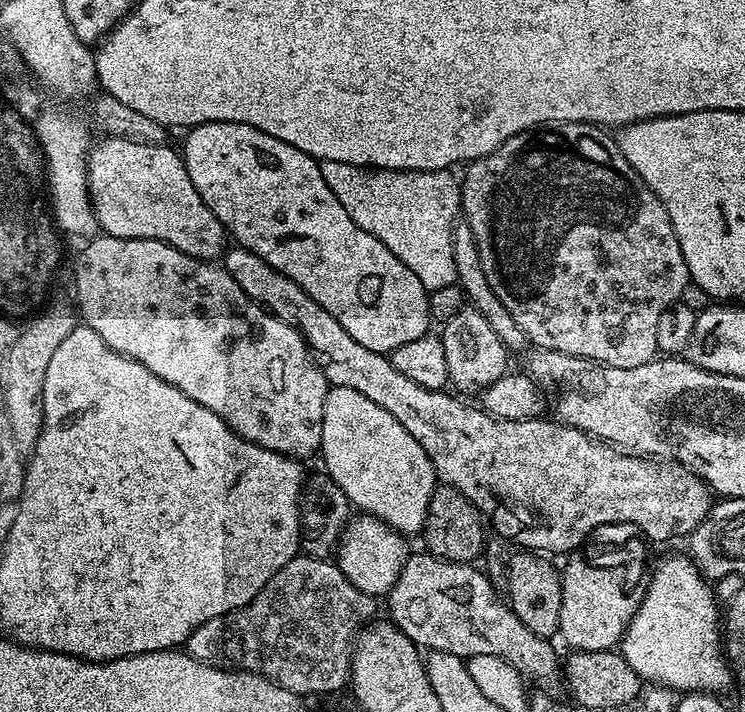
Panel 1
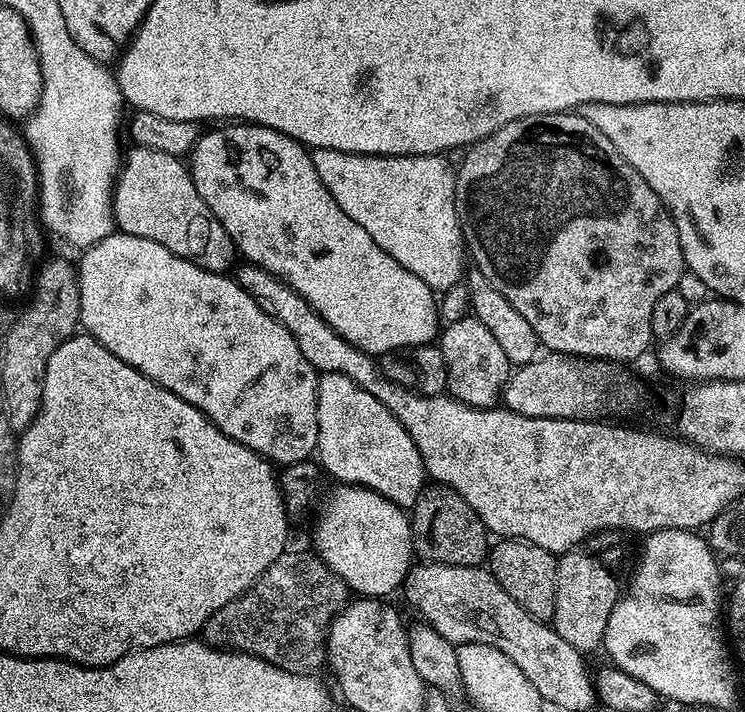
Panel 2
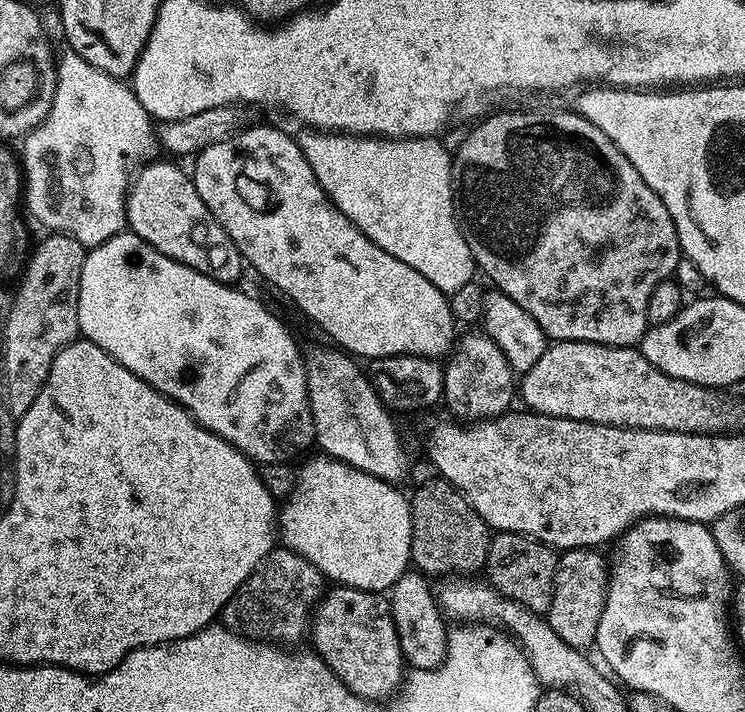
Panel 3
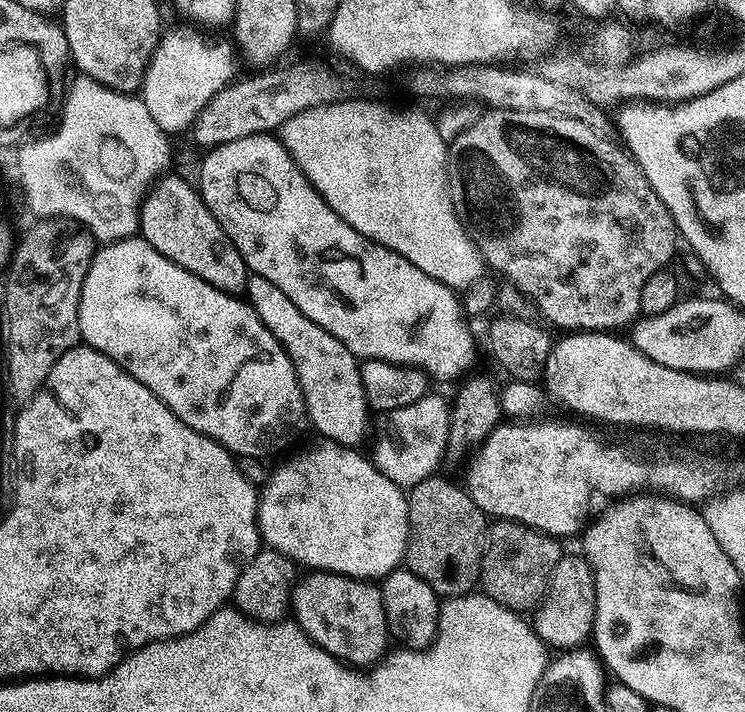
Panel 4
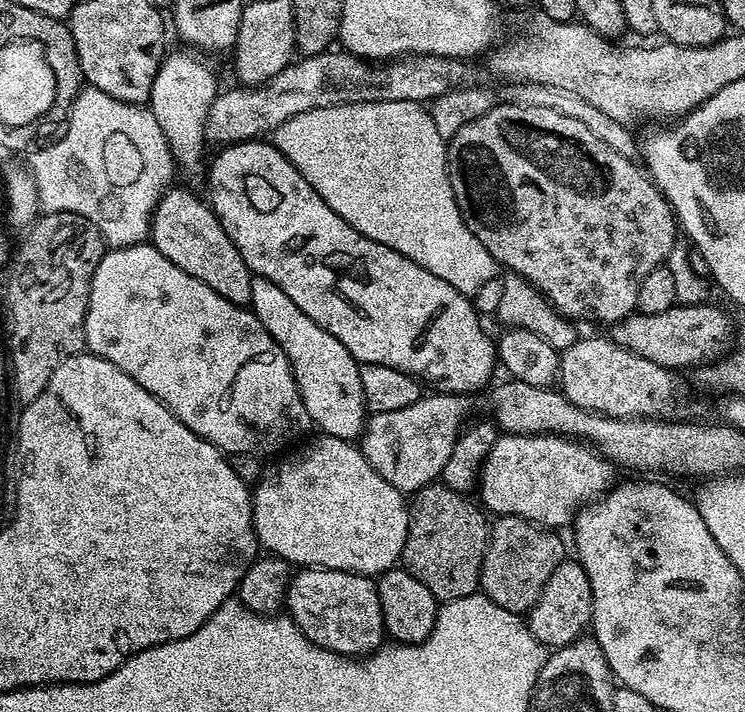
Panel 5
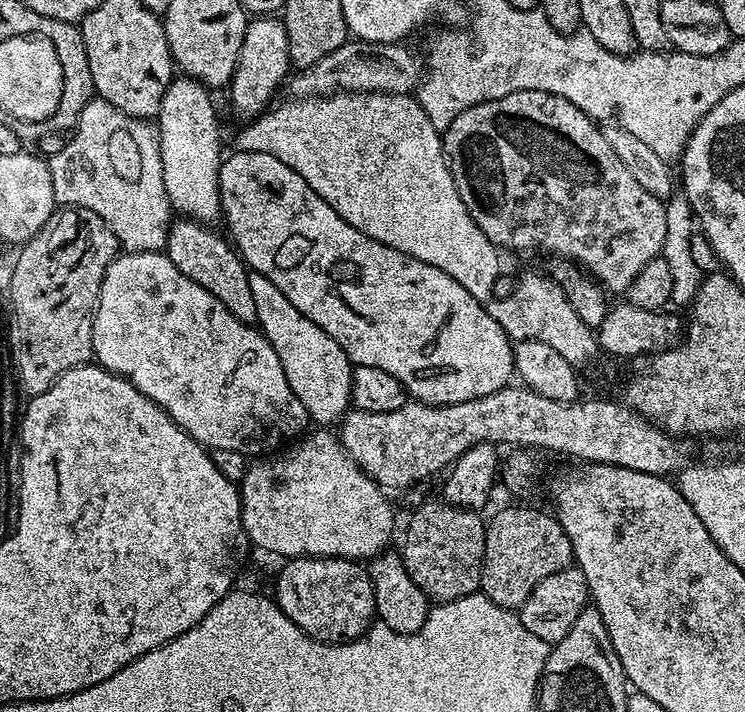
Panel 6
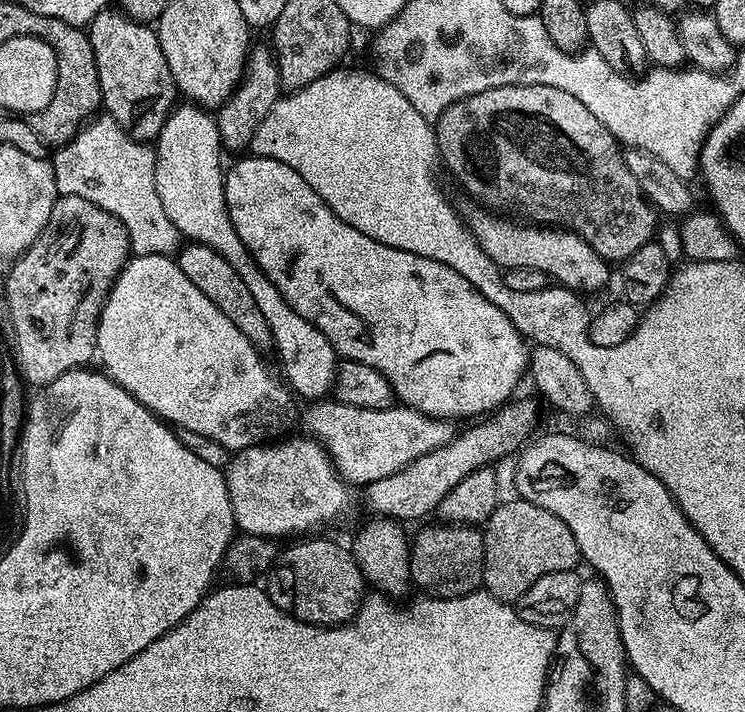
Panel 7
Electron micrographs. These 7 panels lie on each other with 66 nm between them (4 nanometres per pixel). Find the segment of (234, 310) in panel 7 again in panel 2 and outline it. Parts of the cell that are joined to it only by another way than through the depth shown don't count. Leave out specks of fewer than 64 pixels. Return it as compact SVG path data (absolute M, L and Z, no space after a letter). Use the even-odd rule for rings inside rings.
M135 146L129 149L123 157L112 194L115 227L131 236L150 238L206 270L227 273L237 263L236 247L222 222L214 218L210 206L202 202L189 165L181 157L162 154L162 150Z

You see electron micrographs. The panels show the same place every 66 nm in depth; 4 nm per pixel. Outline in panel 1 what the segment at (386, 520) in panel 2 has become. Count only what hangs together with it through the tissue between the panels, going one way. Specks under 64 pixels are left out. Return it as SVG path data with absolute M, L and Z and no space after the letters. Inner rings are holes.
M360 514L349 519L344 527L344 535L340 537L338 545L338 563L342 574L346 574L346 578L358 586L358 590L373 598L384 598L394 582L398 582L398 574L410 555L408 544L405 537L388 524L383 524L378 517Z

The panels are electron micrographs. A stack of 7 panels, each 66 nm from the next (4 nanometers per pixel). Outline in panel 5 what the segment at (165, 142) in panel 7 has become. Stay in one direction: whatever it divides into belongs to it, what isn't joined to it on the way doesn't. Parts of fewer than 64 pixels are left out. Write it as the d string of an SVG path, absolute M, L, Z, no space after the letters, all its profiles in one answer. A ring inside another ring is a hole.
M188 50L183 51L169 51L160 63L160 69L154 78L150 107L154 118L158 118L158 126L162 126L166 134L173 161L179 167L181 164L188 172L196 172L200 168L200 163L201 168L205 163L204 119L214 102L218 85L215 74L199 60L201 59L199 55ZM261 276L252 278L252 313L266 326L270 338L278 342L282 354L290 362L290 370L296 379L298 394L306 414L310 414L313 425L325 436L355 441L363 433L366 423L366 409L362 394L360 365L355 358L334 338L326 334L314 318L306 318L298 305L288 297L274 282Z

